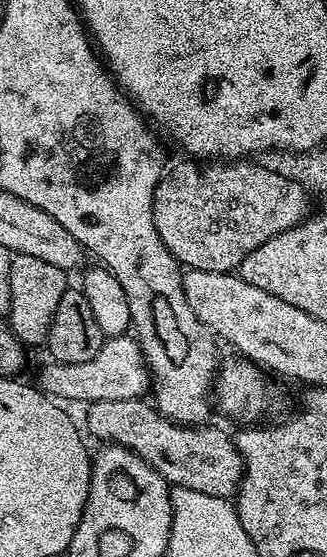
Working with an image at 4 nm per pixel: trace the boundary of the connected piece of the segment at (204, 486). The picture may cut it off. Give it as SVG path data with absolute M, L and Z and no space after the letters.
M133 397L132 399L104 399L103 401L89 402L86 413L87 434L99 437L99 442L112 445L123 445L132 450L140 459L144 459L160 474L171 486L188 487L192 491L204 491L204 495L233 498L242 484L244 462L242 453L234 445L234 438L222 429L213 429L213 424L205 425L177 425L168 420L164 414L149 400Z

